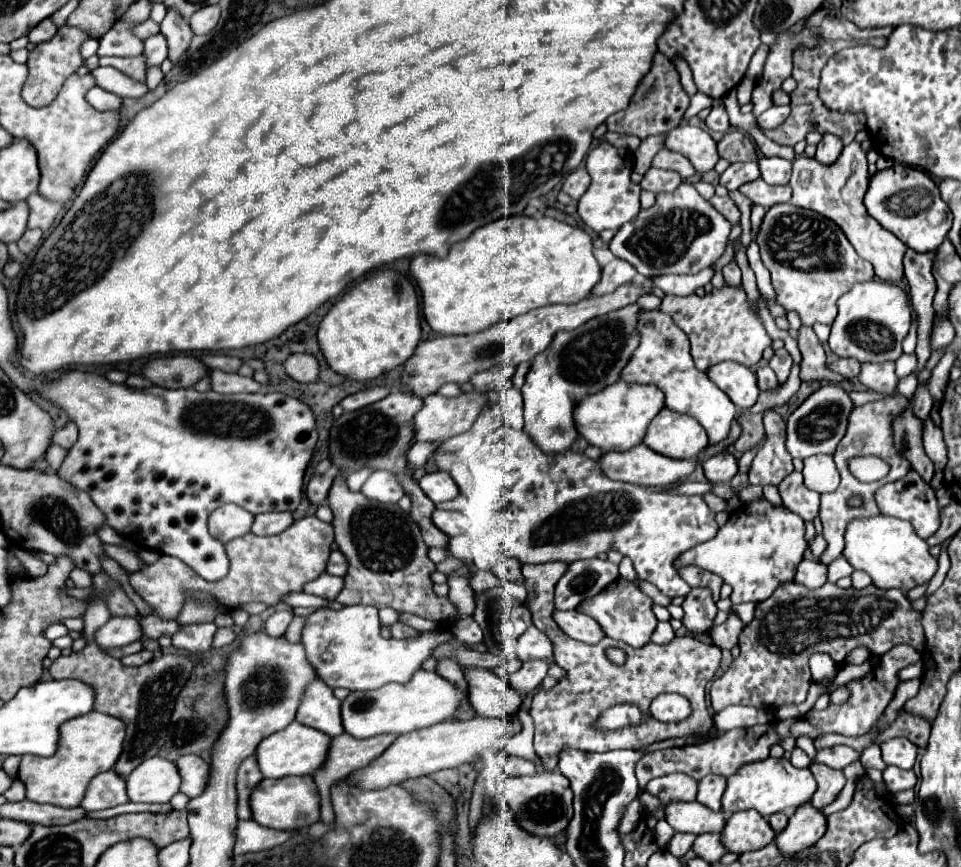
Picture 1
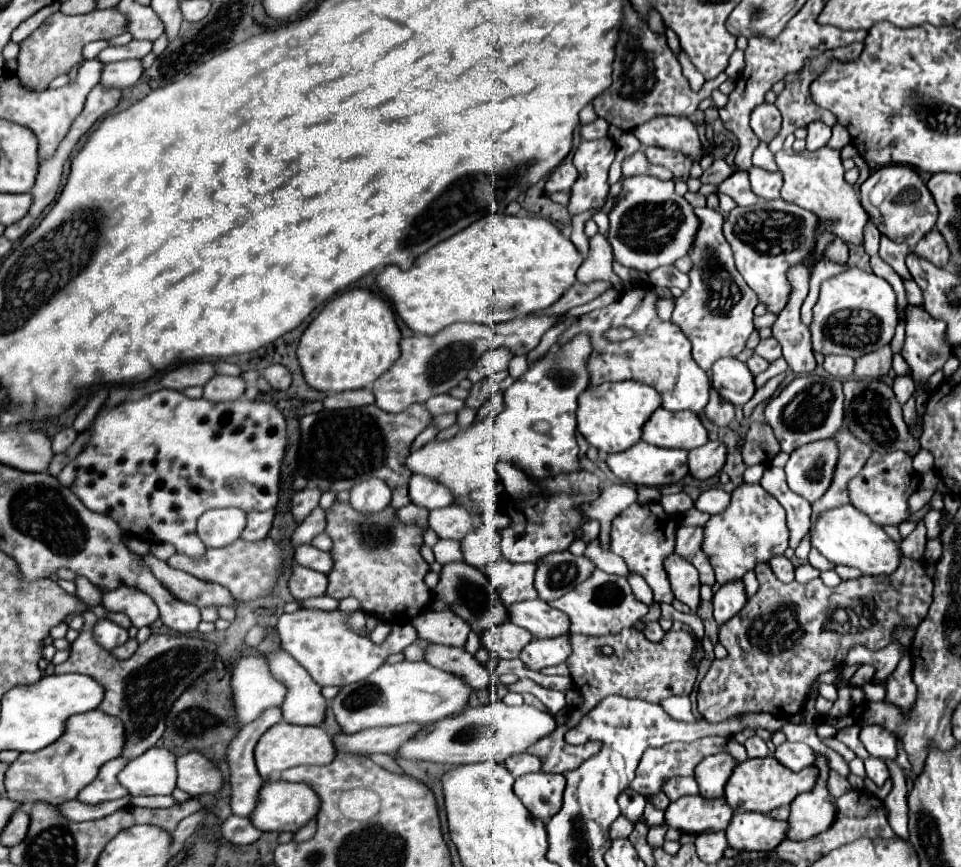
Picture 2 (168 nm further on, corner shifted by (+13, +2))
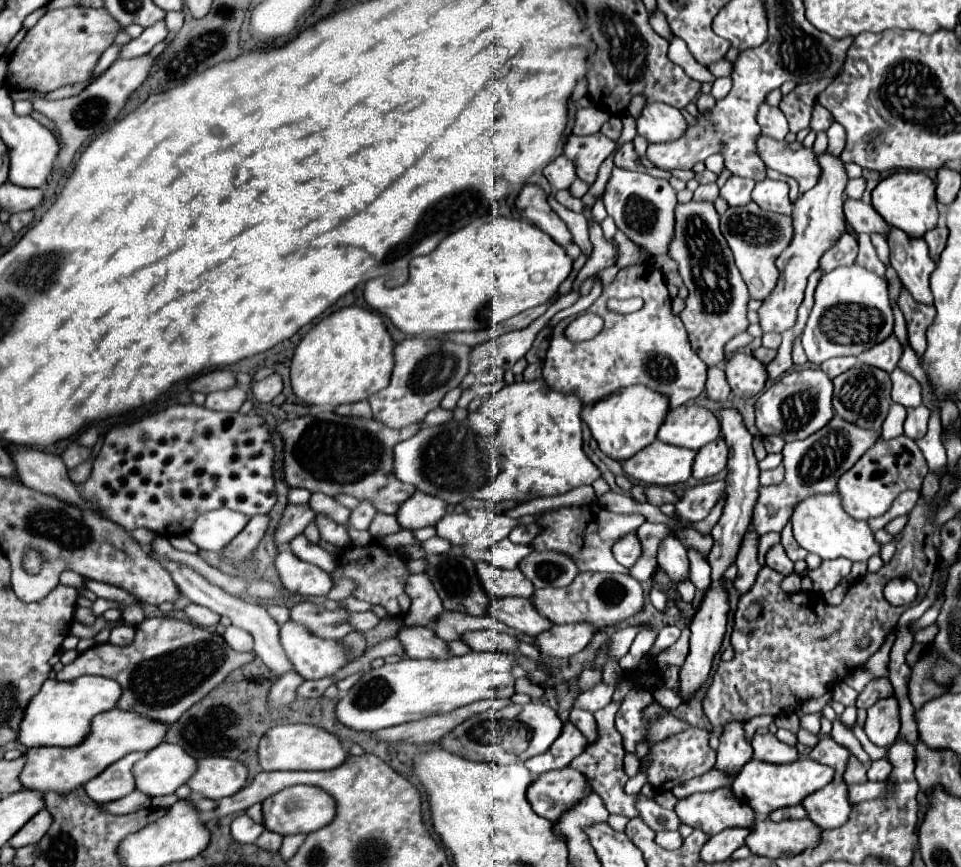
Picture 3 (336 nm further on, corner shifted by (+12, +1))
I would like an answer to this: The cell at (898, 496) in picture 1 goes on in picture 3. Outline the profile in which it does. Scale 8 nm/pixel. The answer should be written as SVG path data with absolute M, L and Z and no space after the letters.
M905 435L891 441L875 443L867 455L863 455L837 483L837 493L841 495L843 509L855 519L871 519L883 515L895 497L907 489L921 489L923 477L927 475L927 461L917 447L917 443Z

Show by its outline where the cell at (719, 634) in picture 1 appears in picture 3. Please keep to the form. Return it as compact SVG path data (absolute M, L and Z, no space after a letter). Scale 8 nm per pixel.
M749 527L735 563L739 567L739 573L733 583L739 589L739 593L747 593L757 579L757 573L761 569L761 563L757 559L757 549L759 549L759 535L755 535L755 529Z

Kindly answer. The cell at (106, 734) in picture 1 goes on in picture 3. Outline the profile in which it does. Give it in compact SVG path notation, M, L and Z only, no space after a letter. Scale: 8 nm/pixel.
M111 709L105 713L95 715L91 733L79 747L71 749L59 749L59 747L35 747L27 751L27 763L21 773L21 783L25 789L35 791L73 791L79 785L85 785L89 779L99 775L107 765L119 761L127 753L133 751L151 751L155 745L163 743L165 733L169 725L155 723L153 719L147 719L145 715L123 711L123 709Z

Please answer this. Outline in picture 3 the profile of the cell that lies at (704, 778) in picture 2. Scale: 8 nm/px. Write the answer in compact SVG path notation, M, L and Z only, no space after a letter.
M729 721L723 725L723 735L719 735L719 751L715 769L739 771L751 759L751 745L745 739L745 729L741 721Z

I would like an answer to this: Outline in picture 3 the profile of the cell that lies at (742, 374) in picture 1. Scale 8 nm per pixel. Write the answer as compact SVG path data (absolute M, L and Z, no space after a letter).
M735 353L727 365L725 375L731 385L731 391L737 397L753 397L763 391L767 381L767 369L763 363L757 363L753 355Z

